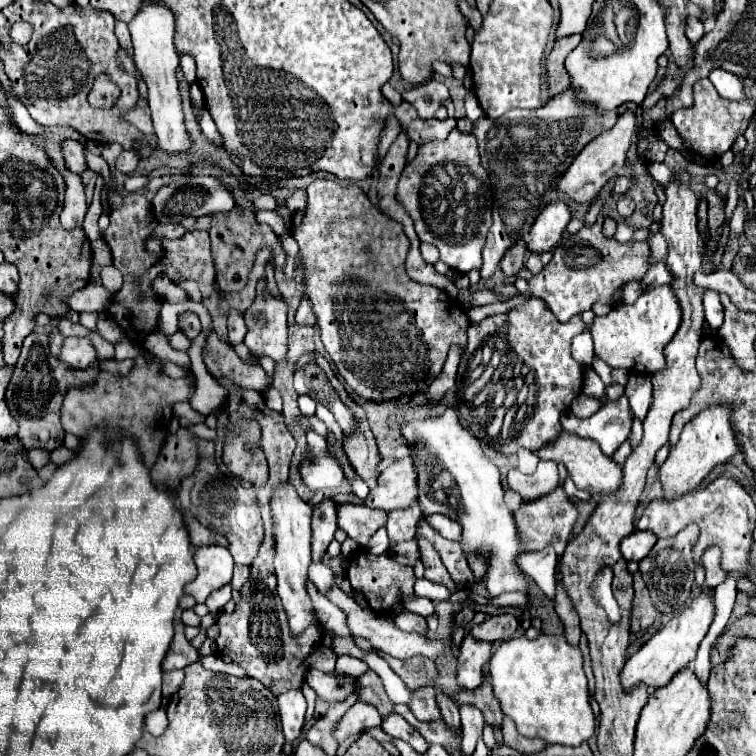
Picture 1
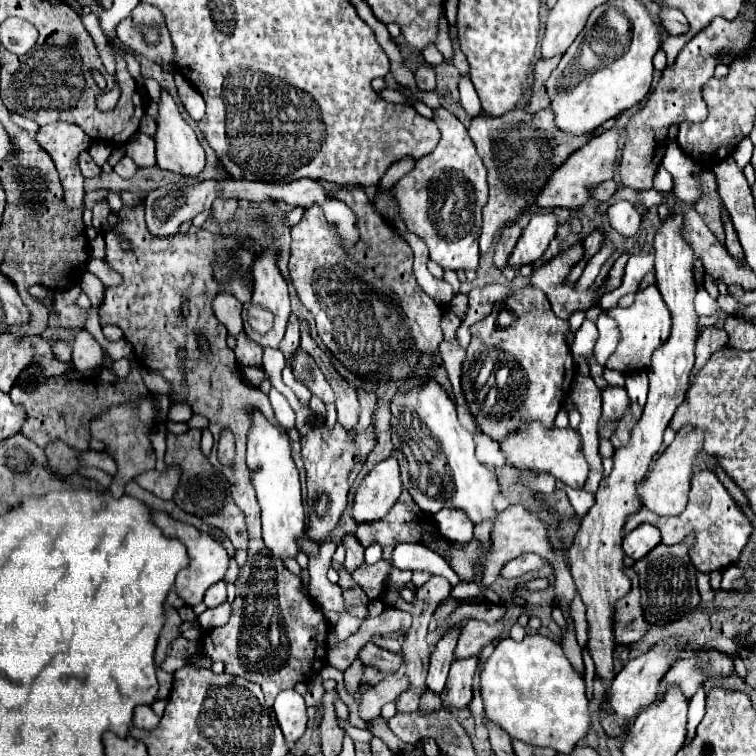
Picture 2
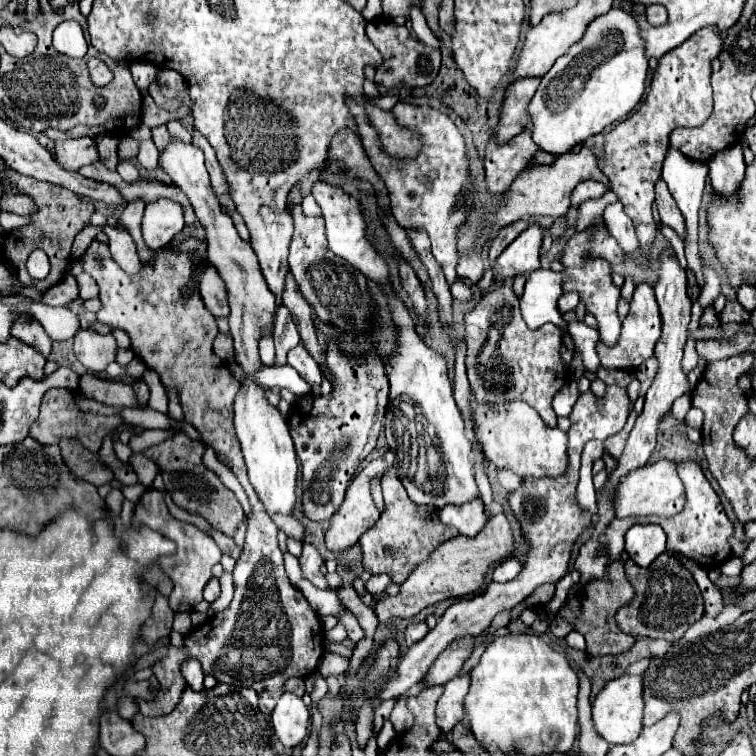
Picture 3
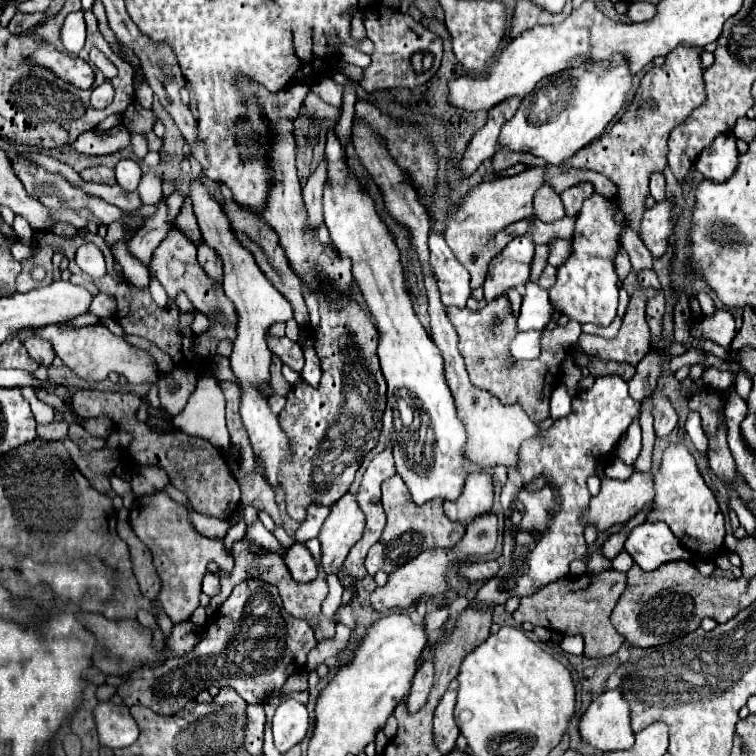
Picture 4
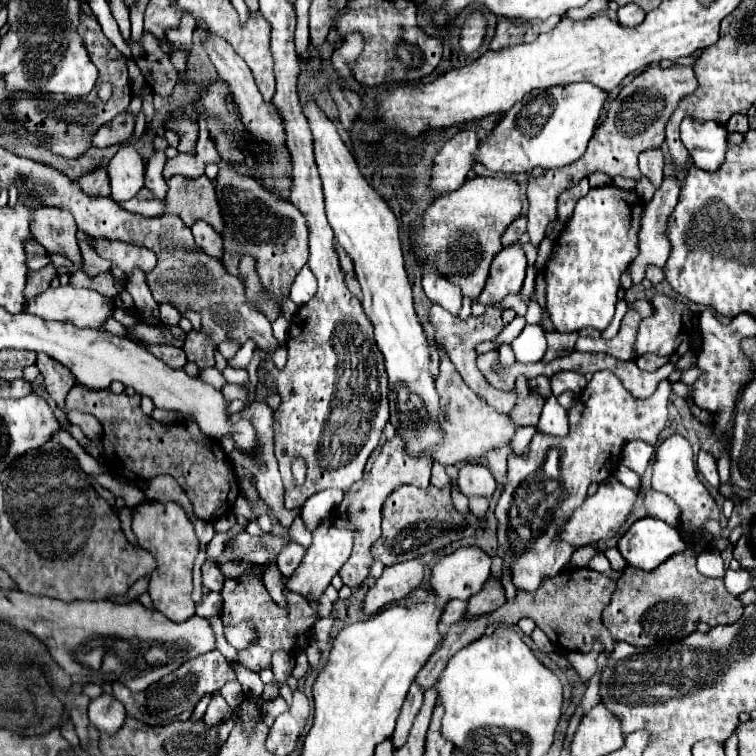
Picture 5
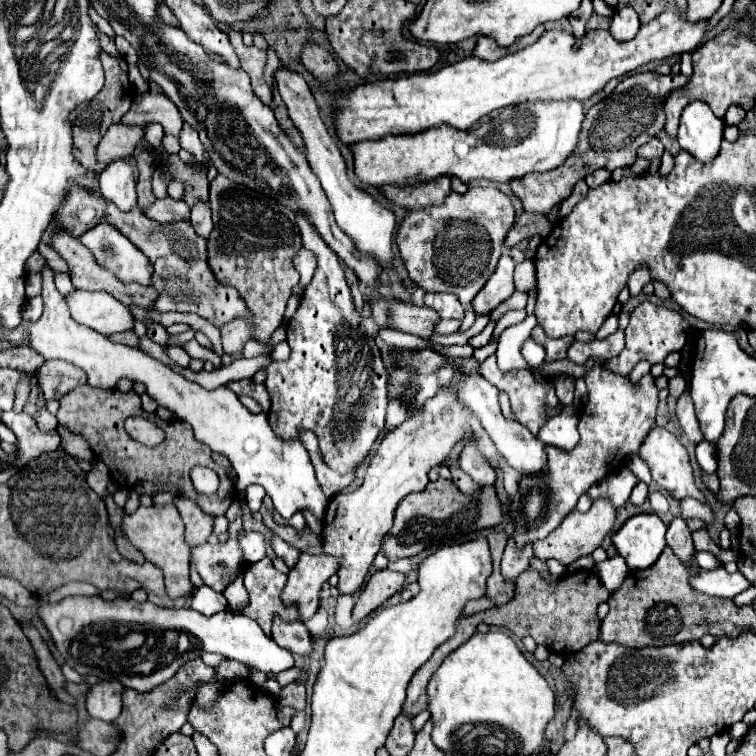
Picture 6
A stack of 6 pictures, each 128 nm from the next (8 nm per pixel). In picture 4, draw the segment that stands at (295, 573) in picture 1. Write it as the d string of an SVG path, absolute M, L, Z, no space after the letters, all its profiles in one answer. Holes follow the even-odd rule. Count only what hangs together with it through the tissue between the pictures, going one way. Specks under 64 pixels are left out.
M202 178L190 180L190 200L194 206L194 214L198 218L198 226L202 232L204 242L220 254L222 264L224 264L224 292L232 300L236 314L238 314L238 326L236 326L236 340L234 340L234 350L230 356L232 372L240 382L240 418L244 424L244 430L248 432L250 446L254 450L256 464L262 470L264 480L278 490L280 488L280 468L286 464L292 456L290 450L290 440L286 432L282 432L278 416L270 410L268 406L268 396L260 390L262 386L270 384L270 358L272 352L266 344L266 336L272 324L276 322L286 322L292 318L292 306L284 296L270 284L270 280L262 274L258 268L254 256L240 244L236 238L228 216L224 214L222 206L212 198L208 186L202 182Z

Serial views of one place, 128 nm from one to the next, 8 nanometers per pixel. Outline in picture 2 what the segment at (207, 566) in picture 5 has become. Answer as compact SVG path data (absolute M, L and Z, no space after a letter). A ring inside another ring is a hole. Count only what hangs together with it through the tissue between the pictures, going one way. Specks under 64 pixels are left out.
M218 582L214 584L212 588L208 588L206 596L204 596L204 604L208 608L214 608L214 606L220 606L226 602L226 584L224 582Z

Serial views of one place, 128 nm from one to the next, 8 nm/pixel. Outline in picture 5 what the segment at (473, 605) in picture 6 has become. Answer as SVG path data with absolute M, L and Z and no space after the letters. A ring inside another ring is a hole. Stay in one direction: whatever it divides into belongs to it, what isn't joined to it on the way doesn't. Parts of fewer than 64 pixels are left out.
M450 600L448 604L446 604L446 608L444 608L444 612L442 612L442 618L440 618L440 632L444 634L444 630L450 626L450 624L454 624L454 622L458 622L460 618L464 618L464 614L466 614L466 602L462 602L462 600Z

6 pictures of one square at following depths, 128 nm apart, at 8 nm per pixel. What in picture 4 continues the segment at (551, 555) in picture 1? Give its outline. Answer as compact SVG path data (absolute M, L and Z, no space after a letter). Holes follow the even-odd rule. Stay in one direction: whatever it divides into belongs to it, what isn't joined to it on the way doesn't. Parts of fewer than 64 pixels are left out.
M490 560L490 562L480 562L480 564L462 564L460 574L468 580L490 580L496 576L500 570L500 562Z

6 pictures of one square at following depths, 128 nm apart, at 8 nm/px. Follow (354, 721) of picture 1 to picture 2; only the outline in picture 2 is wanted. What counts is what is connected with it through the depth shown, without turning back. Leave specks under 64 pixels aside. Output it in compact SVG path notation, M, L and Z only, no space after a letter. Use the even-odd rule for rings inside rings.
M386 676L376 686L372 686L358 702L358 716L364 722L370 722L380 716L380 710L384 704L396 700L404 690L408 688L406 676Z

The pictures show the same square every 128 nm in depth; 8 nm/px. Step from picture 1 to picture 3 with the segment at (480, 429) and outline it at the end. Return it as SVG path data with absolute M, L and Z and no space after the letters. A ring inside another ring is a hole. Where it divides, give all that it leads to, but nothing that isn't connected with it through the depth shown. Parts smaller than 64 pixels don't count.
M512 286L494 288L480 304L464 316L466 328L466 370L470 388L474 392L476 402L480 404L506 404L506 402L528 402L548 426L556 426L556 412L552 410L552 398L568 380L568 368L560 358L562 346L562 330L556 330L554 324L544 324L538 330L530 330L520 314L520 298L514 294ZM494 324L496 338L494 338L494 360L482 358L484 344L488 344L488 332ZM494 392L494 398L492 398Z

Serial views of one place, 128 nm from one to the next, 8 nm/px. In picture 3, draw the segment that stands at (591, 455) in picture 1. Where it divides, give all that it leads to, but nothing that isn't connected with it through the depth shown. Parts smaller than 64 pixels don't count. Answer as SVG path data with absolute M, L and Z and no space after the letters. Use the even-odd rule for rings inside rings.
M512 402L504 406L488 408L484 404L472 404L474 432L486 458L502 470L510 470L518 476L566 476L568 474L568 434L560 428L548 428L540 416L524 402Z

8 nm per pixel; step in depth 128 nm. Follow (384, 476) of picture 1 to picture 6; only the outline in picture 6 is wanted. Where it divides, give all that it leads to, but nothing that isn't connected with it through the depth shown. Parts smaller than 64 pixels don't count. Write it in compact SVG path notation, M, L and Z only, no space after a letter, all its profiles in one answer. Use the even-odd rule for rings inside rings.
M302 552L298 564L288 574L288 582L282 594L284 604L296 602L300 618L304 622L312 618L320 606L322 584L328 582L328 578L338 572L338 566L340 560L336 560L336 556L328 556L326 552L320 554Z

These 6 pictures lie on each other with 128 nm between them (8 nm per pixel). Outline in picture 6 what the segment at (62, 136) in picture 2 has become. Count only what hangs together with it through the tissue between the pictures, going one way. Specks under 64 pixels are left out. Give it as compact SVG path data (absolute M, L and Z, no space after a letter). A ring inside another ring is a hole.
M136 94L132 108L120 120L126 126L146 126L150 122L162 124L166 134L178 136L182 130L182 118L174 102L164 94Z

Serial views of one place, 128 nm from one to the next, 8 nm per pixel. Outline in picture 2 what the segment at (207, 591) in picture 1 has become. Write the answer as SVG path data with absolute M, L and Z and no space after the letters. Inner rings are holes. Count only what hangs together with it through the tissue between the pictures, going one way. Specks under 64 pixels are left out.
M152 510L152 514L154 514L154 522L164 530L166 536L176 536L176 538L180 538L180 540L184 542L184 546L188 548L190 566L176 576L176 592L178 592L178 596L180 596L188 606L194 606L194 604L202 602L204 592L206 592L212 584L224 580L226 570L228 570L228 562L230 562L228 552L224 550L224 546L220 546L220 544L218 544L216 540L212 540L208 534L198 532L194 526L176 522L176 520L172 520L166 512L160 512L160 510Z

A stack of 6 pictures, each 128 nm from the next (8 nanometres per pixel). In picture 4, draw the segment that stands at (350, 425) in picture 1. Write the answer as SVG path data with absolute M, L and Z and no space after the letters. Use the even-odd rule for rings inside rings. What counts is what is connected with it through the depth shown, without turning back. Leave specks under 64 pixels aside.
M268 336L268 348L284 364L288 364L290 368L294 368L296 372L300 372L304 368L304 354L302 354L302 348L300 348L298 342L288 340L286 336L284 338L272 338L272 336Z

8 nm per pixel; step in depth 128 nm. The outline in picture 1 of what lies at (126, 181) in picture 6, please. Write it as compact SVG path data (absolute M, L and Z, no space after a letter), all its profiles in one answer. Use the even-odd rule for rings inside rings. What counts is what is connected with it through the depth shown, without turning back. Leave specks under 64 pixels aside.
M122 152L116 160L116 168L122 172L122 174L130 174L134 172L134 168L138 166L138 154L136 152Z

